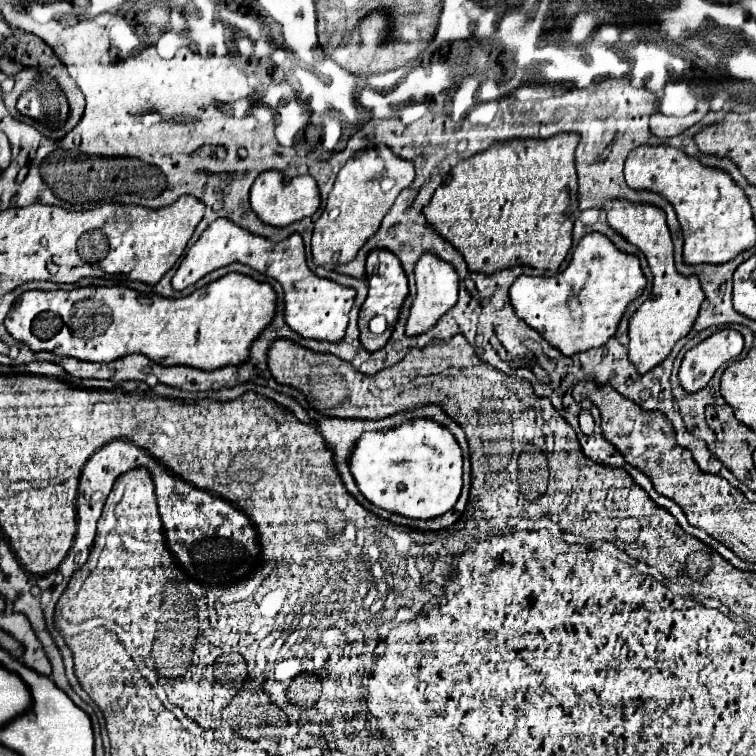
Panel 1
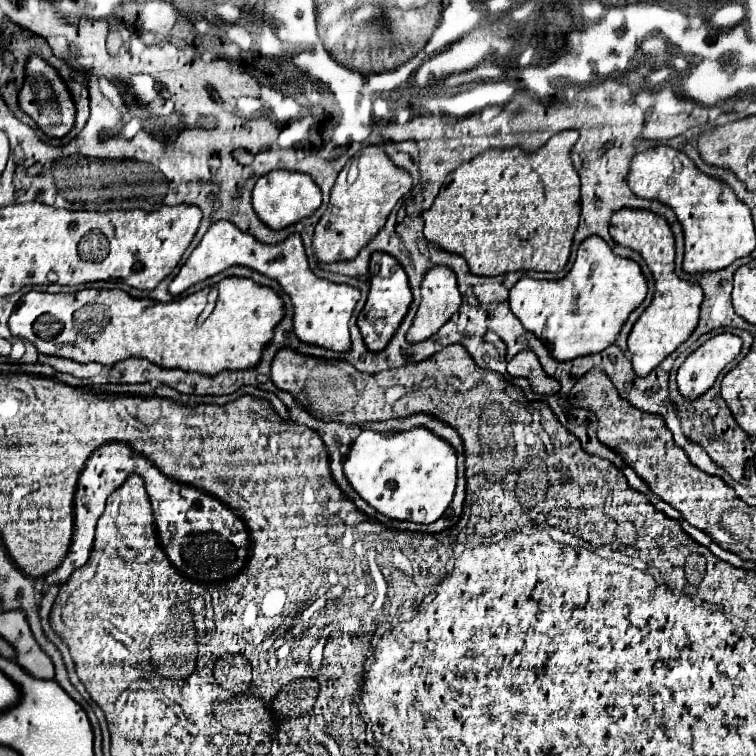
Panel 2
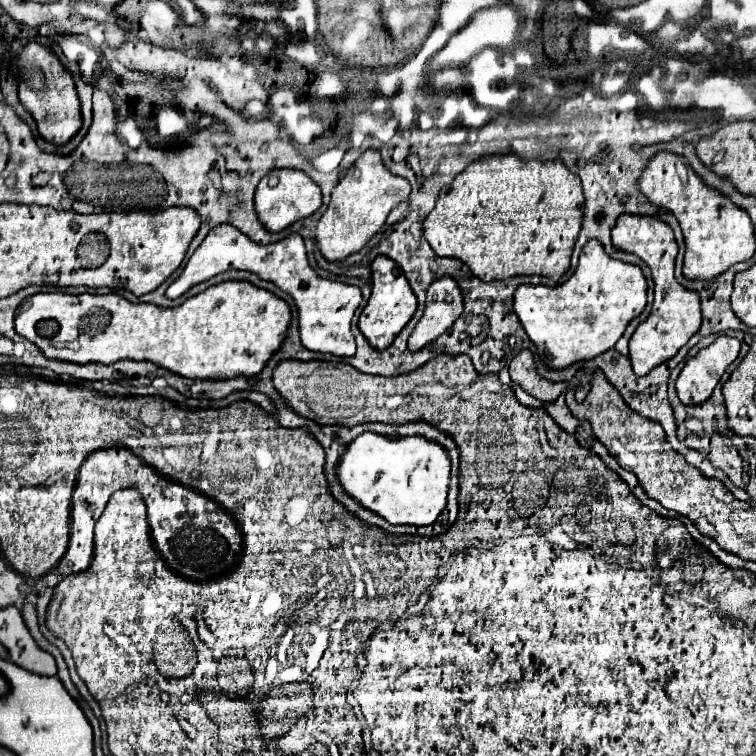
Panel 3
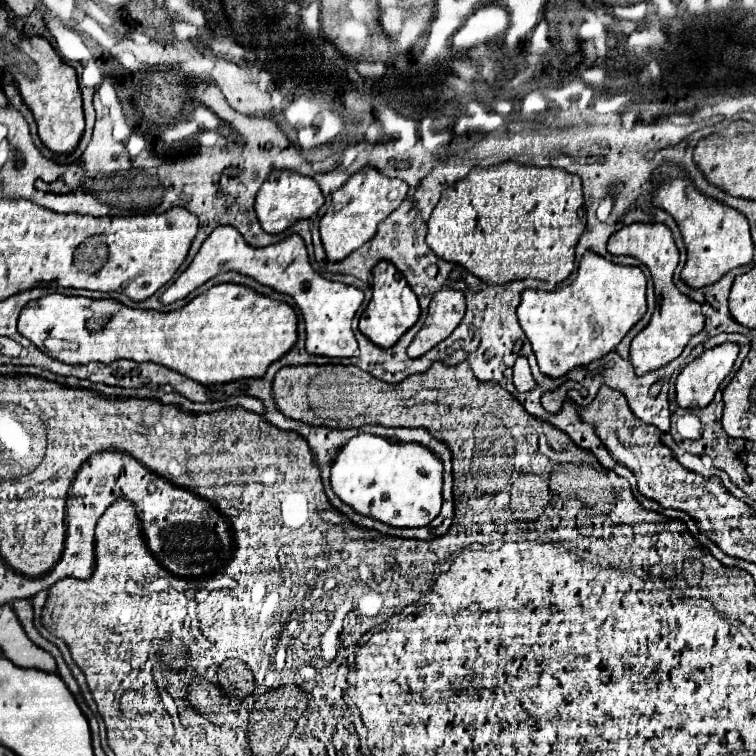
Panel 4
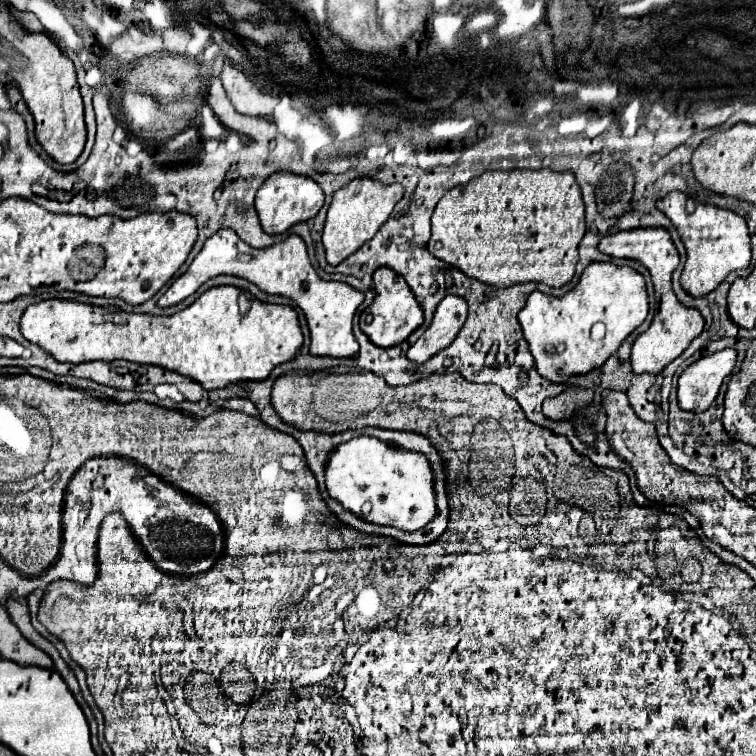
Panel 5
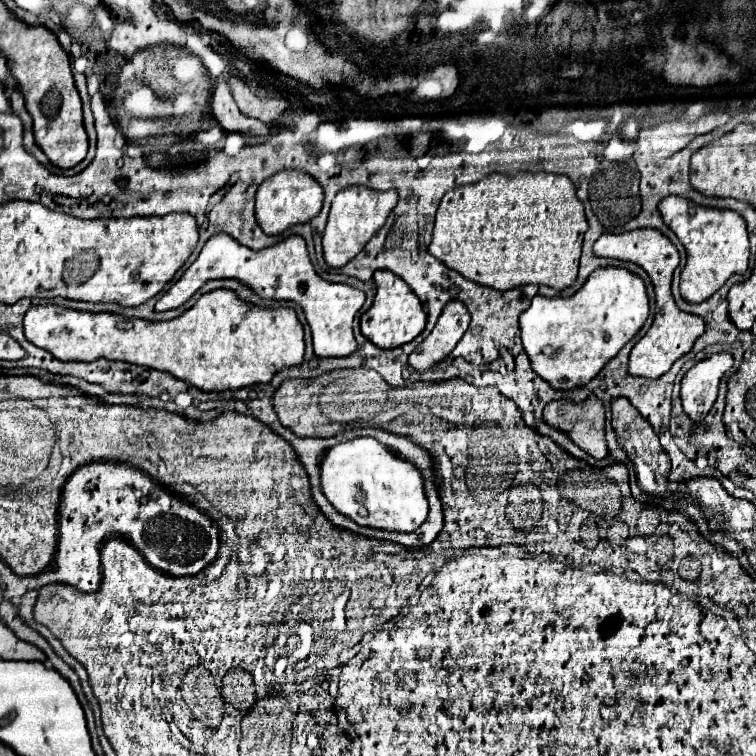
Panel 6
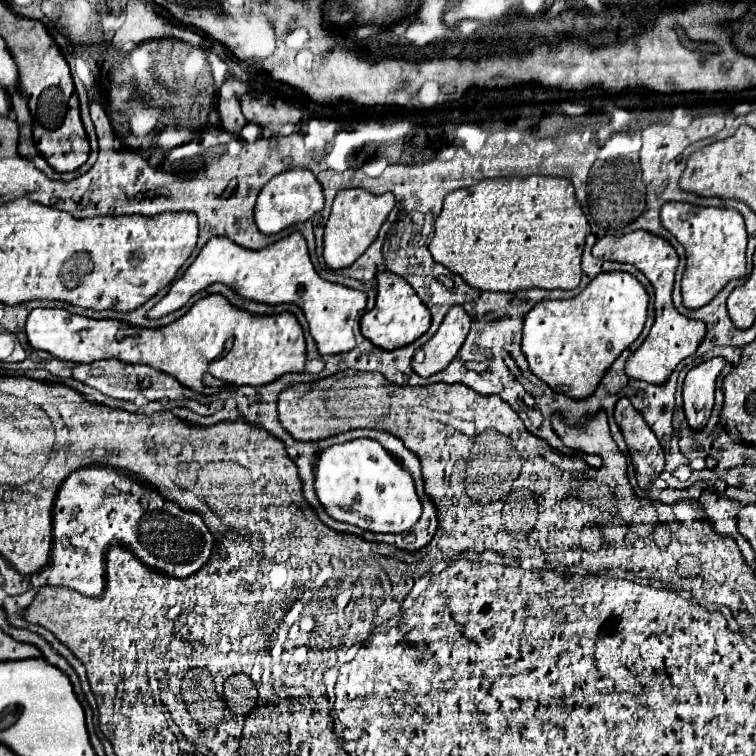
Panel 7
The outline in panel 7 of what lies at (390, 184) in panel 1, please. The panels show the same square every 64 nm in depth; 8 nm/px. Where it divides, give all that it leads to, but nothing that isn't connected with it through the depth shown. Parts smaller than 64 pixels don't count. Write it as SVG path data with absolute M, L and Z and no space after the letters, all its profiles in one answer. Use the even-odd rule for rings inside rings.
M350 188L350 190L340 190L334 198L330 218L324 228L324 260L330 268L346 268L350 266L378 236L380 226L386 222L390 210L394 208L394 194L370 194L364 188Z

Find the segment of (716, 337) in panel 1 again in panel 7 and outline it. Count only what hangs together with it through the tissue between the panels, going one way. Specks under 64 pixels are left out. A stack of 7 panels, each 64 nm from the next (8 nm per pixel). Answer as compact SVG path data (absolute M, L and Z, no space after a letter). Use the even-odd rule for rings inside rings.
M712 358L698 366L694 366L684 378L684 412L688 418L690 428L698 430L710 418L710 410L714 406L714 392L716 392L716 378L726 366L724 358Z

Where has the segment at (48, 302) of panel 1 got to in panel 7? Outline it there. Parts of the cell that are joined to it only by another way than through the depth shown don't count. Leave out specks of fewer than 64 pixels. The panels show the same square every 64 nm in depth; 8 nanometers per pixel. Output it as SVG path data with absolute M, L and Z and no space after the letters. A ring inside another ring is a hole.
M208 294L200 298L182 318L174 320L168 326L162 328L142 328L134 326L134 330L128 330L128 326L120 320L96 320L86 318L78 314L70 314L64 308L36 308L28 314L26 320L26 336L28 342L36 350L50 352L58 360L68 362L96 362L104 358L118 358L128 364L146 364L154 370L166 372L174 376L180 384L200 392L200 394L218 394L226 386L264 386L268 382L274 382L286 372L300 372L306 364L306 344L302 326L298 324L296 316L290 312L282 314L252 314L248 310L240 310L234 304L228 302L222 294Z

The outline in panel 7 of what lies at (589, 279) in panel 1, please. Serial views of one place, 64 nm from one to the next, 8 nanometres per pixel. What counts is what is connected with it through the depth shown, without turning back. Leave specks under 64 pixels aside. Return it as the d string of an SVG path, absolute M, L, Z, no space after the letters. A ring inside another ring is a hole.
M602 272L570 300L542 300L524 316L522 352L530 370L554 392L586 398L610 364L642 332L648 312L646 288L628 272Z

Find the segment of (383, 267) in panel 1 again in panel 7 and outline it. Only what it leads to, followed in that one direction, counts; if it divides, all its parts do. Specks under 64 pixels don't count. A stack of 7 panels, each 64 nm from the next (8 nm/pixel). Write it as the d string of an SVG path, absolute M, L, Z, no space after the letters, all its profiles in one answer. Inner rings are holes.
M378 272L376 282L378 282L376 304L360 320L362 334L374 346L378 346L382 350L396 350L396 348L402 348L402 346L414 342L416 338L420 338L430 328L430 310L422 304L422 300L412 290L412 286L404 278L400 278L392 272Z

